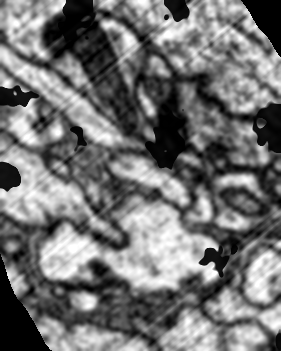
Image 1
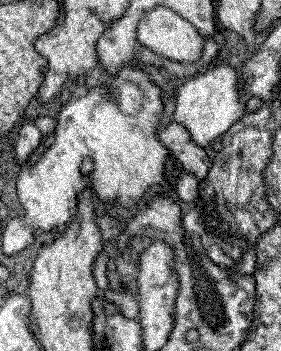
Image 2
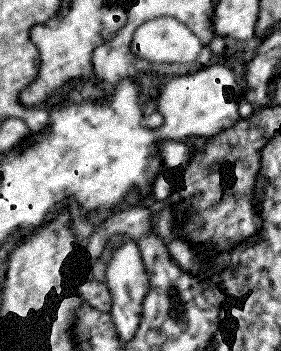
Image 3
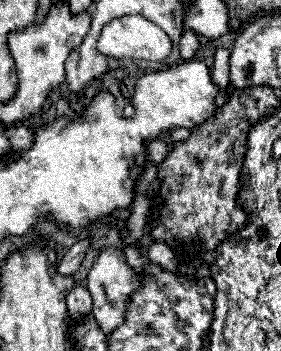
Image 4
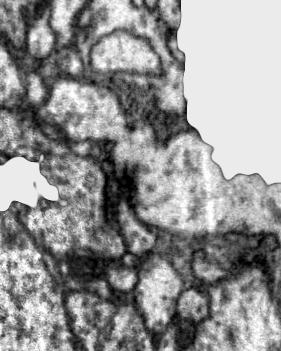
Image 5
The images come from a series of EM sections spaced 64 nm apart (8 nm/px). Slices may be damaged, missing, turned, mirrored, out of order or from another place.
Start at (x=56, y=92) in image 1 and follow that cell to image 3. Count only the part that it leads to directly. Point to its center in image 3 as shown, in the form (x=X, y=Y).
(x=128, y=282)

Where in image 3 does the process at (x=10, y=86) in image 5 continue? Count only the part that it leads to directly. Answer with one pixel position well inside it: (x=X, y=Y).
(x=278, y=75)

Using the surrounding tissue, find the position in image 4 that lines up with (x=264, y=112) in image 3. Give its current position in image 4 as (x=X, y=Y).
(x=245, y=97)

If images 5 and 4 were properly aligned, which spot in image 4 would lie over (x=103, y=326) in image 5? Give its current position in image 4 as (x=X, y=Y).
(x=183, y=320)

